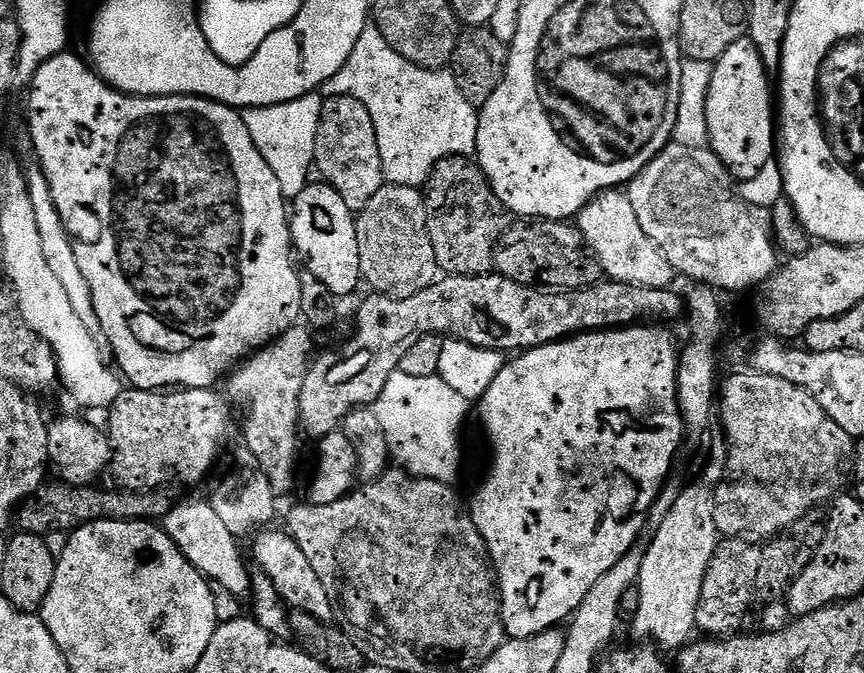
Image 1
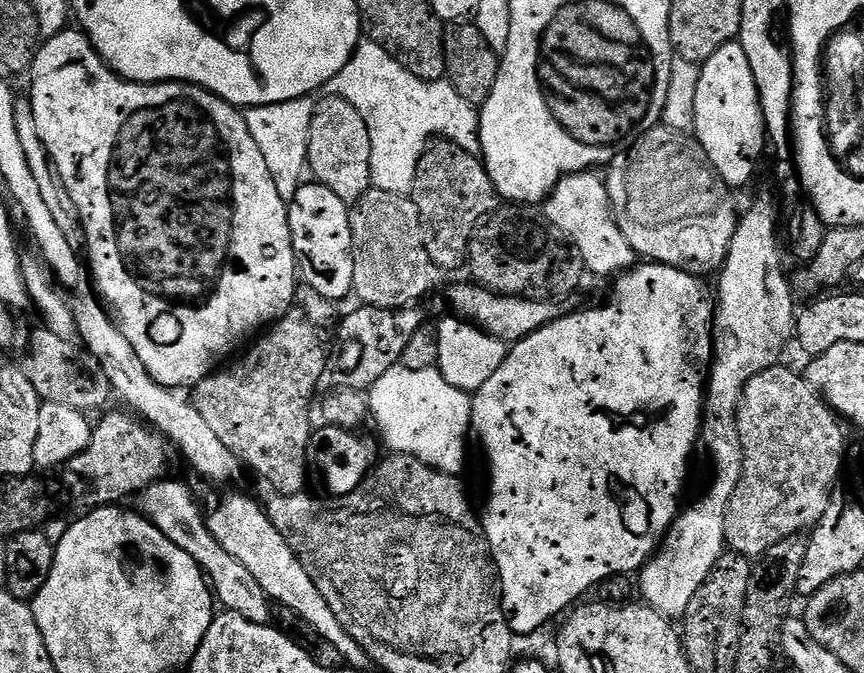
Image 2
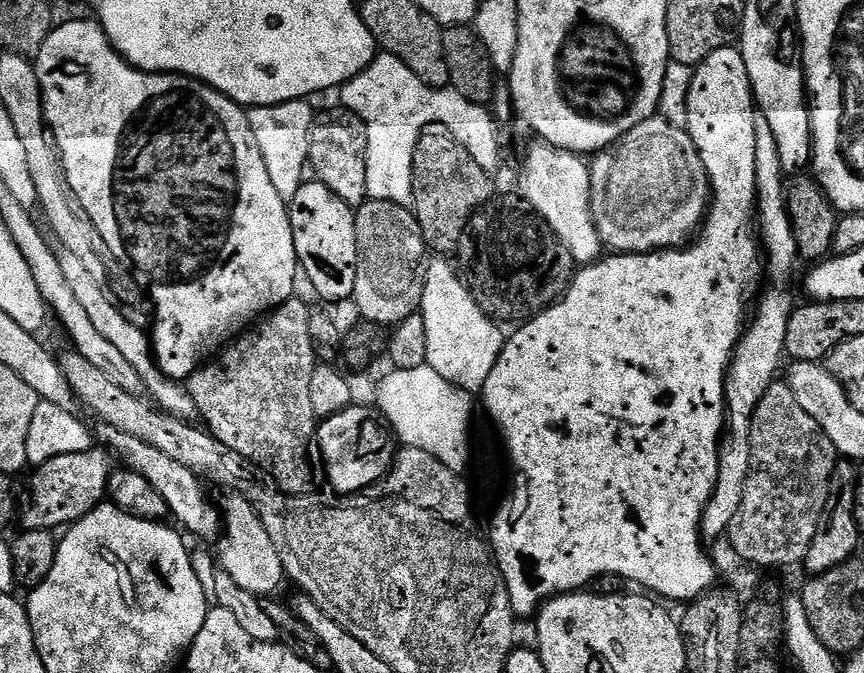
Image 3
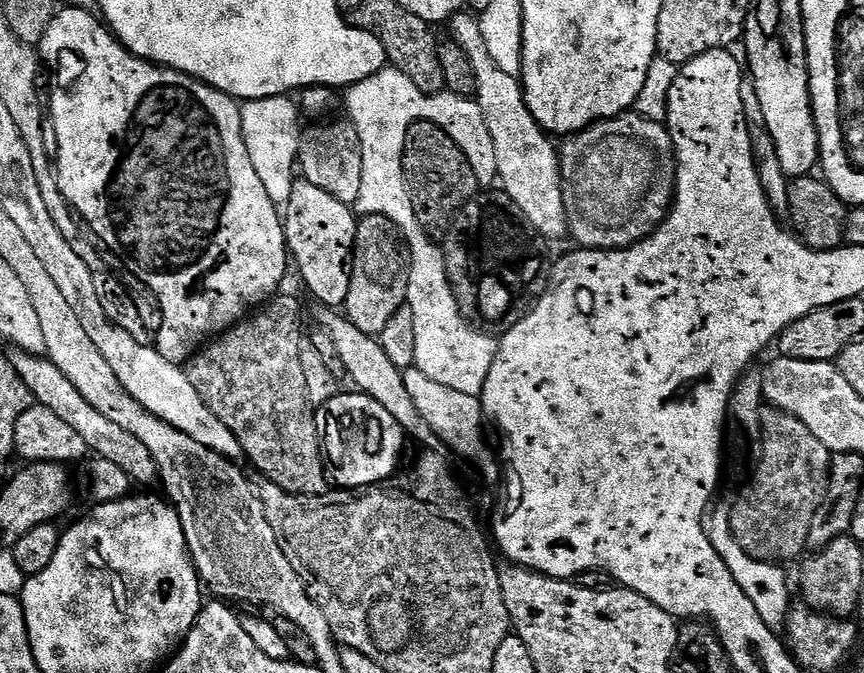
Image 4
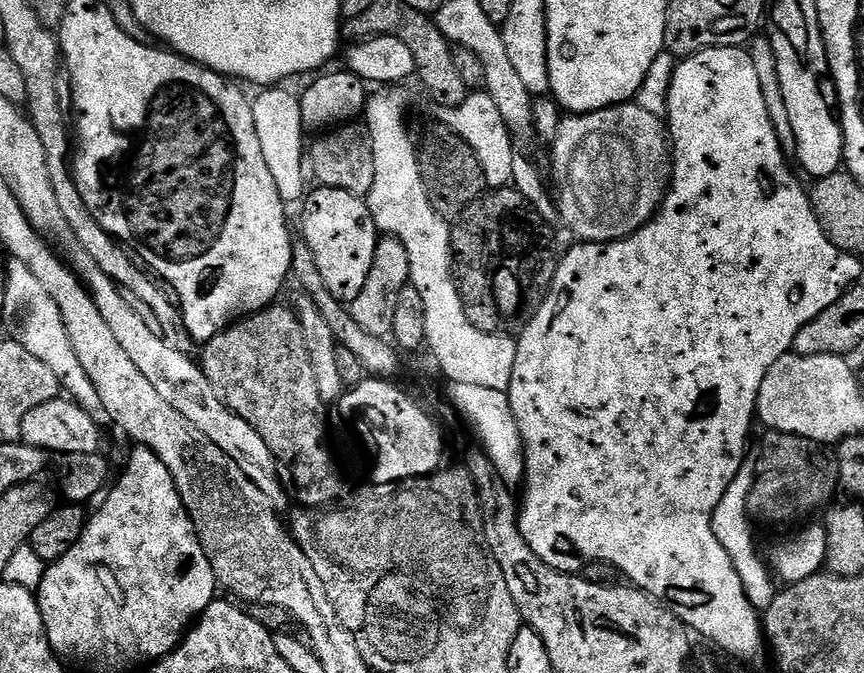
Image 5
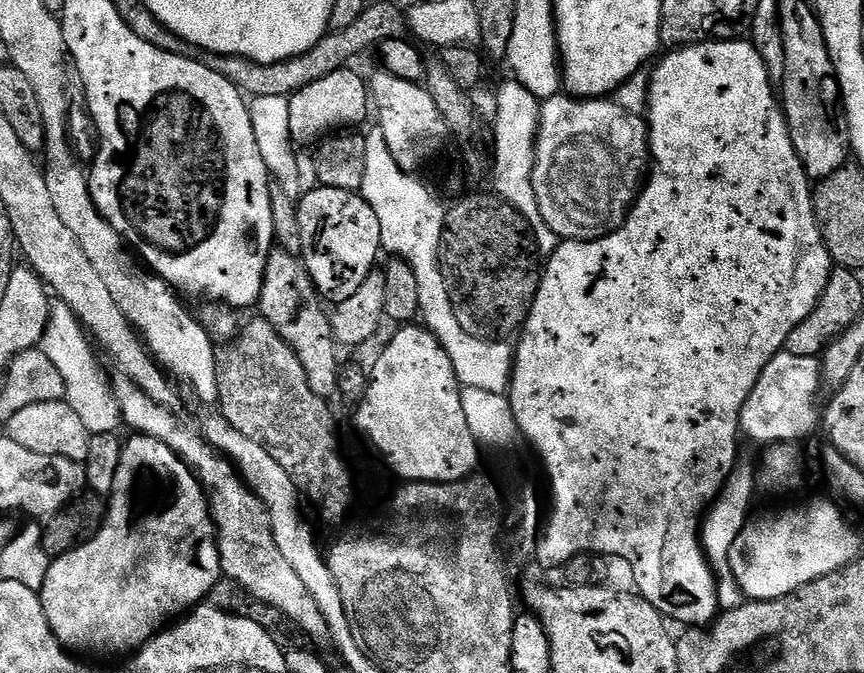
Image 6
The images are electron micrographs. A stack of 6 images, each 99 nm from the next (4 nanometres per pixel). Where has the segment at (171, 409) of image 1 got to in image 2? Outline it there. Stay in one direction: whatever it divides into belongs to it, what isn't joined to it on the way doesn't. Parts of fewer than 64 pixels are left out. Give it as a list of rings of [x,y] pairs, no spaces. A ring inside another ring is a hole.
[[[127,411],[111,412],[99,417],[100,424],[98,420],[93,427],[90,446],[62,468],[73,498],[88,500],[89,509],[119,505],[124,502],[120,500],[135,497],[169,475],[169,441],[135,415]]]

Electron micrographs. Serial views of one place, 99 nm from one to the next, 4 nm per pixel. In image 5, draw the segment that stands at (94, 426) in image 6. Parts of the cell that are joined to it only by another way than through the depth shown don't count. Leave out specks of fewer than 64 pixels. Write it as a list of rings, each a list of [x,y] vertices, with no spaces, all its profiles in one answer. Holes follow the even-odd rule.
[[[10,258],[4,266],[4,271],[6,271],[4,279],[7,282],[7,288],[6,302],[2,305],[3,311],[14,314],[18,310],[28,310],[22,324],[22,330],[18,334],[18,341],[35,358],[41,360],[52,369],[60,382],[61,389],[71,399],[75,400],[76,404],[82,406],[97,424],[101,426],[107,425],[110,422],[110,418],[108,413],[106,413],[106,408],[102,406],[102,398],[98,396],[98,390],[94,389],[94,384],[89,381],[86,376],[86,370],[83,369],[80,359],[74,352],[57,304],[45,291],[43,285],[32,275],[32,272],[24,262]]]

